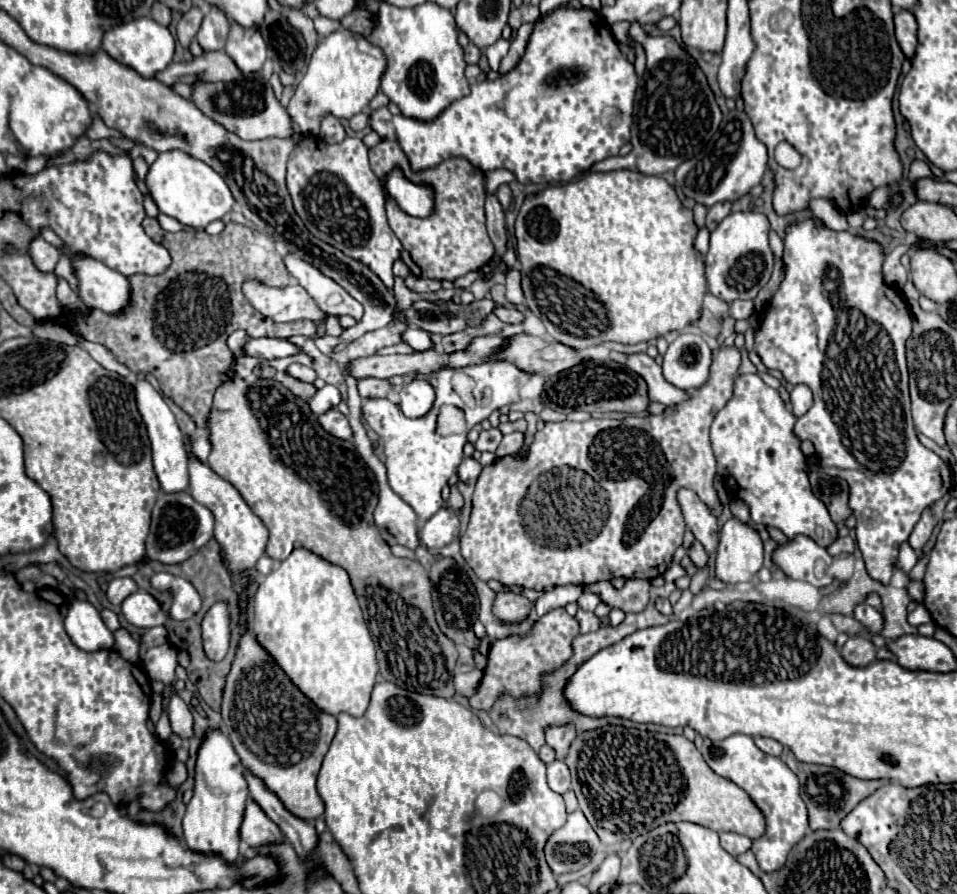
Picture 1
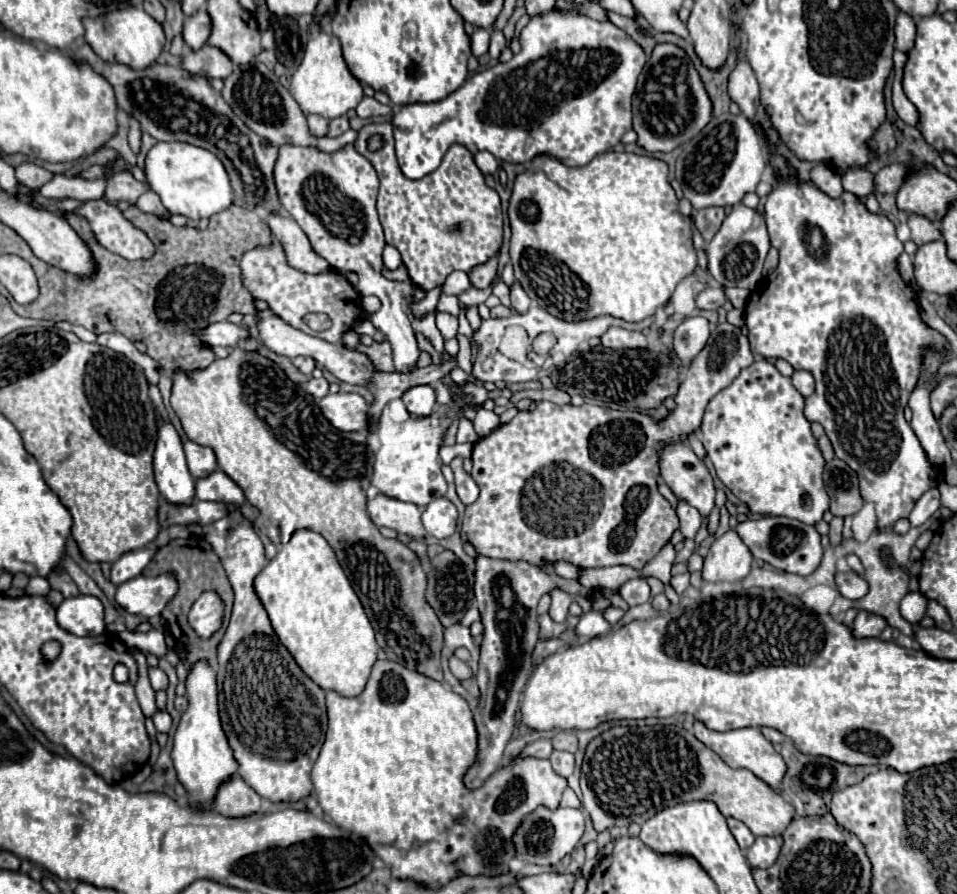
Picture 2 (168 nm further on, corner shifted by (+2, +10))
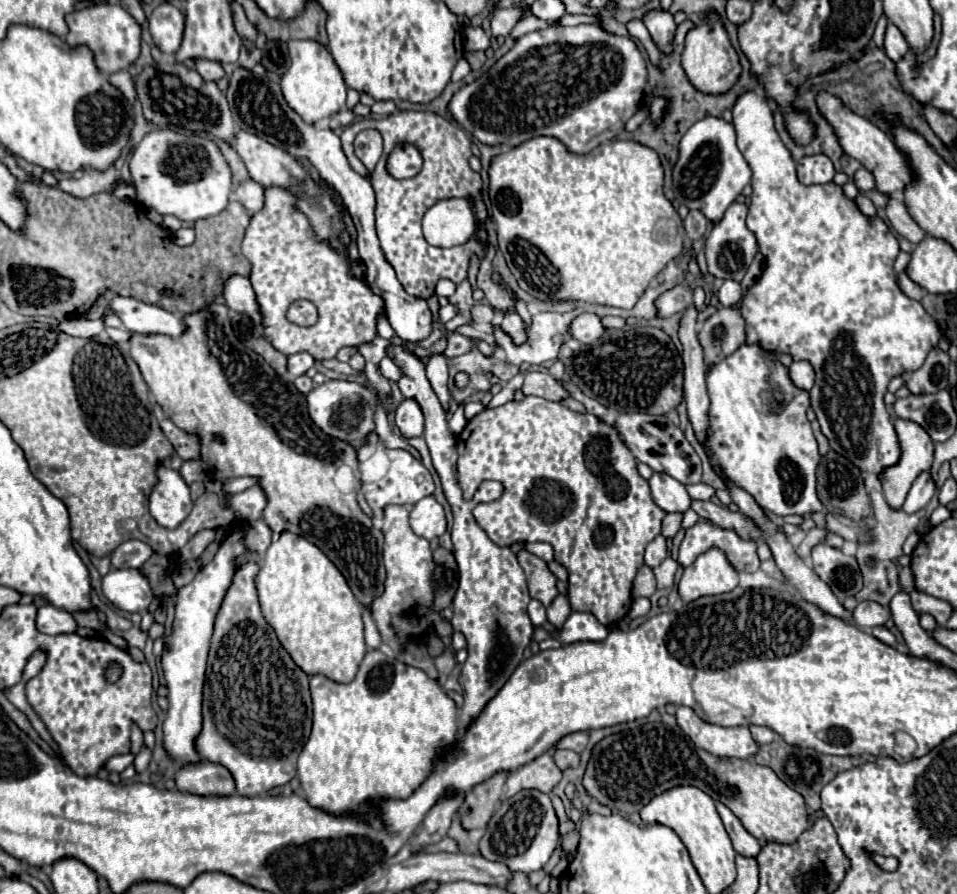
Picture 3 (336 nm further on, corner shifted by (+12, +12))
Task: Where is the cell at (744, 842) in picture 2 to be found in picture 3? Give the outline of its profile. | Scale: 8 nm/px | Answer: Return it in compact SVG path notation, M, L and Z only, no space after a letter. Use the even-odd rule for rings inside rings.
M715 802L715 804L717 804L717 812L719 812L719 816L721 816L723 824L725 824L725 830L727 830L727 834L729 834L731 842L733 842L735 852L741 854L741 856L757 856L757 854L761 852L759 840L753 838L753 836L743 828L743 824L739 822L739 818L737 818L727 806L723 806L723 804L719 804L719 802Z

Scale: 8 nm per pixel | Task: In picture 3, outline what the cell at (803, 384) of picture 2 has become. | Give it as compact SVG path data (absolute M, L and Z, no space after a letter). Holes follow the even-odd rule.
M797 360L789 366L791 370L791 380L795 382L797 388L803 388L803 390L811 390L813 388L813 380L815 380L815 372L811 368L811 362L807 360Z

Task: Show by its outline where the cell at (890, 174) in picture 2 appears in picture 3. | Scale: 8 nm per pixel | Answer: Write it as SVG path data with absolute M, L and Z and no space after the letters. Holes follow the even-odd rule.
M859 168L853 176L853 182L855 186L861 190L861 192L867 192L867 190L873 190L875 188L875 180L873 180L873 174L865 168Z

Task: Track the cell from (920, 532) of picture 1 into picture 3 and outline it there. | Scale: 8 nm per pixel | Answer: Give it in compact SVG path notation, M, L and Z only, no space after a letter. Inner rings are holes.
M929 470L921 472L915 478L915 482L913 482L913 486L911 486L909 494L907 494L903 510L909 512L909 514L923 510L929 504L929 500L933 498L933 494L935 494L935 482L931 478L931 472Z

